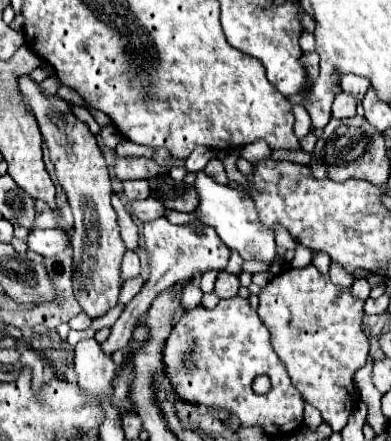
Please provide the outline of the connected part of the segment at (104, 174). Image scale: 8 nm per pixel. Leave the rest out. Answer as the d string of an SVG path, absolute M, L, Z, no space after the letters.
M29 75L19 77L19 91L33 111L41 135L47 143L51 161L55 165L55 175L71 203L73 209L73 233L71 233L71 247L73 247L73 293L83 313L91 319L103 317L109 309L113 309L119 301L121 291L121 261L127 251L121 235L117 213L111 207L111 179L107 171L107 163L97 147L95 135L89 127L77 121L71 111L69 103L59 97L43 97L37 83L29 79Z

